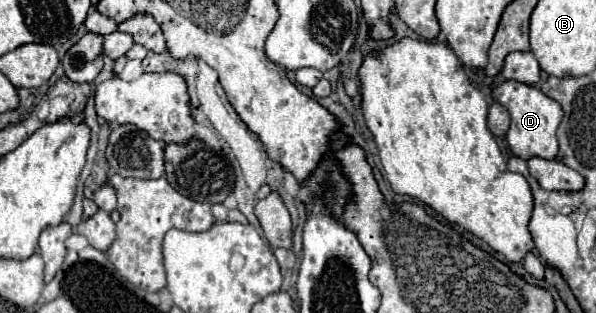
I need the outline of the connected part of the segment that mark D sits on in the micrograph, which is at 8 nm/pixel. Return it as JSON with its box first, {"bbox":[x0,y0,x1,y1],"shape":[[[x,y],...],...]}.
{"bbox":[492,81,564,159],"shape":[[[502,81],[492,89],[494,101],[504,105],[510,113],[510,129],[506,133],[506,141],[514,155],[522,159],[530,157],[542,157],[542,159],[554,159],[558,153],[558,141],[556,141],[556,129],[564,117],[564,111],[558,101],[544,95],[538,87],[520,83],[520,81]]]}

